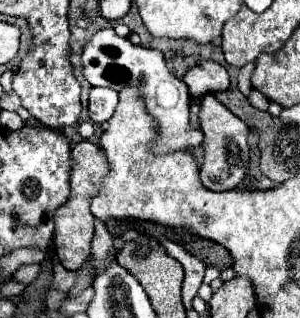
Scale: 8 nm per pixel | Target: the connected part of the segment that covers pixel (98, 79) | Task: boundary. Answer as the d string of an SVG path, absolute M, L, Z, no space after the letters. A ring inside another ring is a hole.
M98 29L82 49L82 75L94 87L110 87L120 91L126 85L140 87L148 113L158 123L160 139L150 147L152 151L166 153L202 145L202 131L192 129L188 121L190 93L184 81L176 79L164 61L164 55L156 49L146 49L140 45L132 45L126 37L118 37L114 29Z

